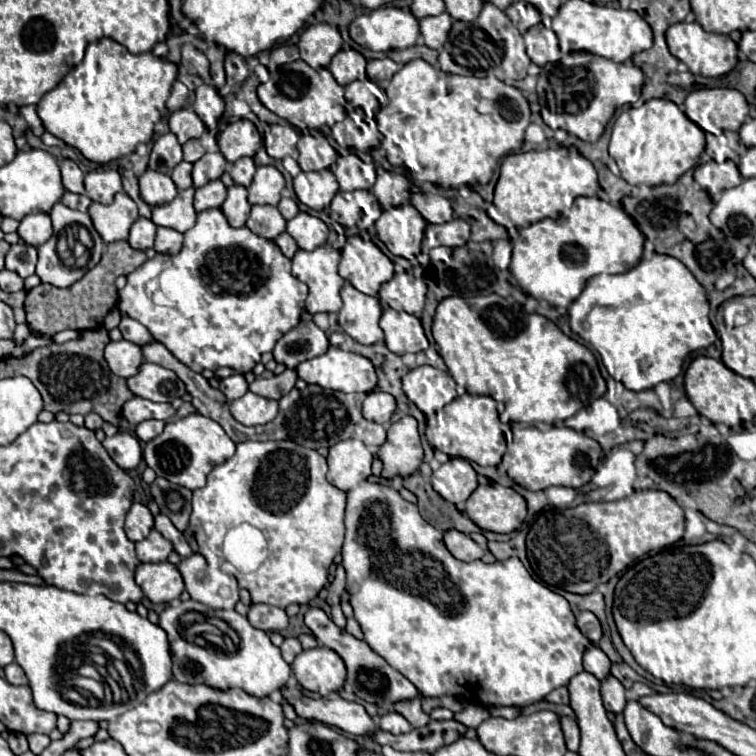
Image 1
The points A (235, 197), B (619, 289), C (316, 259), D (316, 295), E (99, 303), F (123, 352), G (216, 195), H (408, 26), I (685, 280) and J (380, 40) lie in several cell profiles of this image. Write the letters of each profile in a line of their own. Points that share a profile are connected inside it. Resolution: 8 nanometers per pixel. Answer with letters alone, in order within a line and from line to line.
A
B I
C D
E
F
G
H J

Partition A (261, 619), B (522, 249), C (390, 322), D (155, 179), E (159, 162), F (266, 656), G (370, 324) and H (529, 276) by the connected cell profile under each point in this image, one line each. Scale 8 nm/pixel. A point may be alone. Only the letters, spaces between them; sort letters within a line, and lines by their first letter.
A
B H
C
D
E
F
G

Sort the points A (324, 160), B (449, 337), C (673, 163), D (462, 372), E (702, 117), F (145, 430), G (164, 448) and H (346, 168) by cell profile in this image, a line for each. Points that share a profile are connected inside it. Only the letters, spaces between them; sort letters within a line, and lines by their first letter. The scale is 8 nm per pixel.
A
B D
C
E
F
G
H

